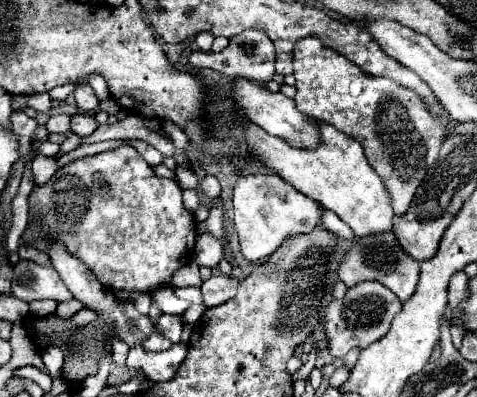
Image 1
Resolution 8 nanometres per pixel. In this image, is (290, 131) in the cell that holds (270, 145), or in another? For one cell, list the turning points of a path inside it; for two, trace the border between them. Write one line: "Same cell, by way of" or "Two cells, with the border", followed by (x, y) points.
Two cells, with the border (251, 123), (257, 124), (268, 134), (285, 140), (294, 148), (310, 151), (311, 149), (318, 148), (322, 143), (321, 131), (319, 131), (322, 122)

